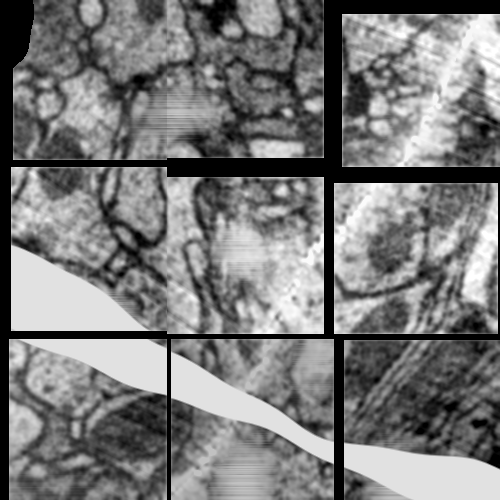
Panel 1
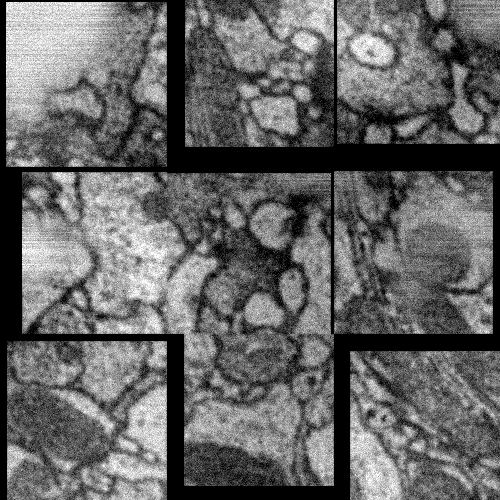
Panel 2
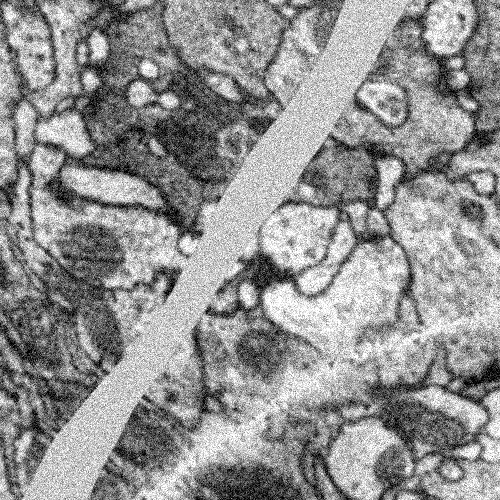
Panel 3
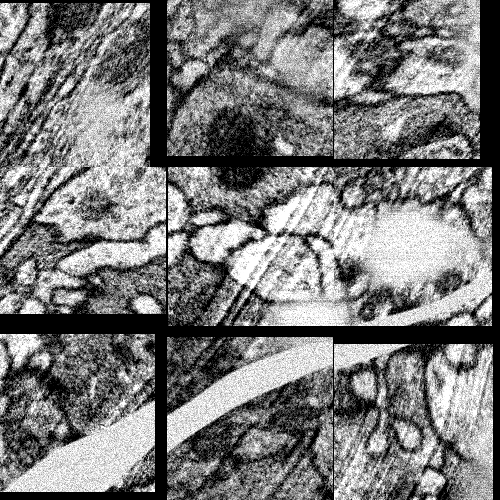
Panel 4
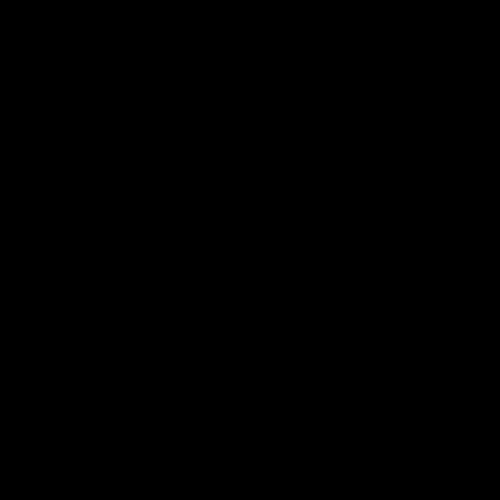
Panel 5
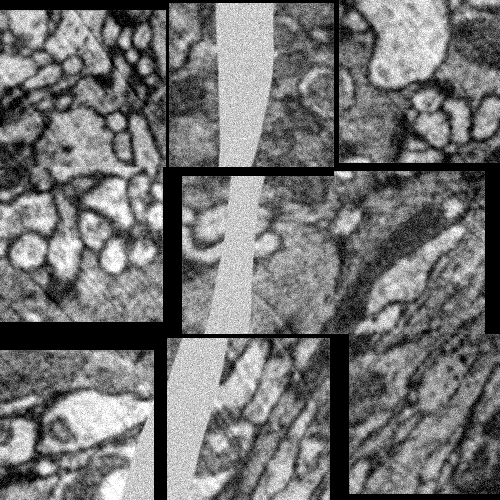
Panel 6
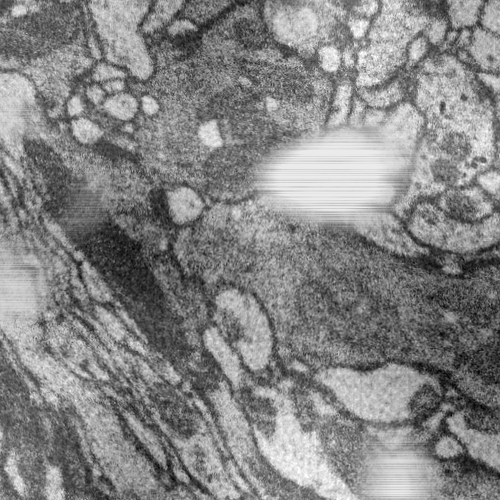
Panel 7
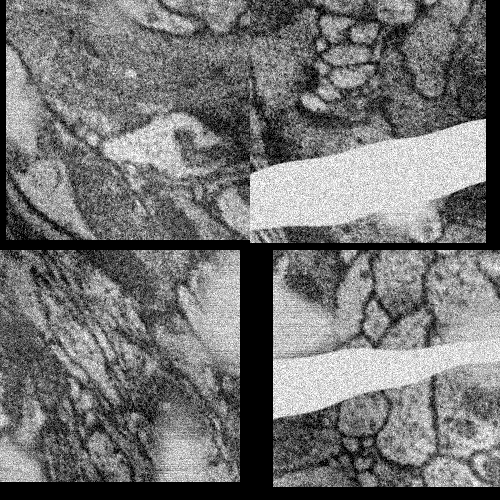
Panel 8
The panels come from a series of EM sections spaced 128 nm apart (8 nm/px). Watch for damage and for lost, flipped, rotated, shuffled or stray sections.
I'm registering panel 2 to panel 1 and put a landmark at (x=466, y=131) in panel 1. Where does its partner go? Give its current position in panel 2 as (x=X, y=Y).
(x=224, y=114)

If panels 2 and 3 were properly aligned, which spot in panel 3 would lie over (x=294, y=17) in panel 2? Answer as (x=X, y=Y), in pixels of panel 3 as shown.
(x=87, y=31)

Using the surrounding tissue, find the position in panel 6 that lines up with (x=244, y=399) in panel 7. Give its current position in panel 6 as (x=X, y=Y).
(x=261, y=409)

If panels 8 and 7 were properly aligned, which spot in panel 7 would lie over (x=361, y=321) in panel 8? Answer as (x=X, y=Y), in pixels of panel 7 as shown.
(x=346, y=103)

